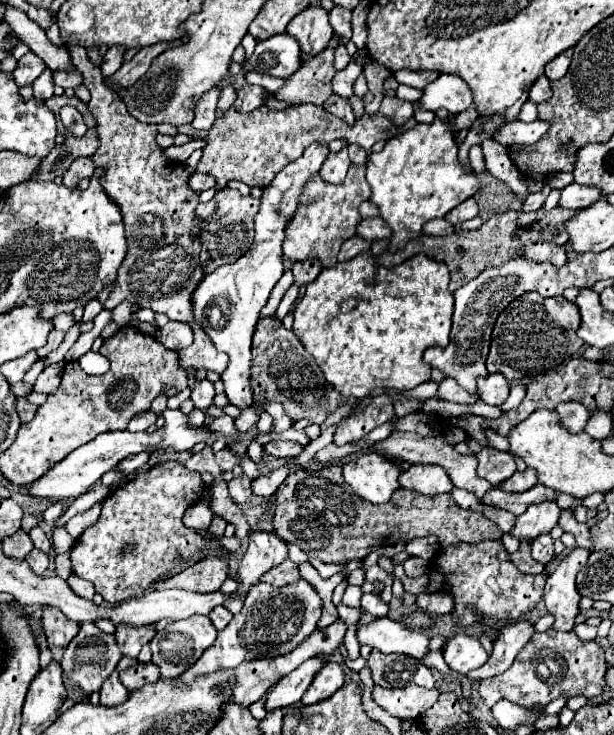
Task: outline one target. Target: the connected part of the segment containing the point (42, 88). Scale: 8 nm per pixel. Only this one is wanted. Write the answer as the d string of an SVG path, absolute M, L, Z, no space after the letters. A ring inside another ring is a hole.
M46 68L43 73L33 82L33 97L37 100L47 100L54 95L54 83L51 70Z

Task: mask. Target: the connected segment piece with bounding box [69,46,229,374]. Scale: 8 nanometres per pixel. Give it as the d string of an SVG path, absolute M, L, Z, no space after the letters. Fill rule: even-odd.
M69 46L69 52L75 60L75 68L83 74L83 84L91 92L89 110L97 120L97 132L101 138L101 144L91 158L95 166L107 170L103 188L123 212L125 236L129 244L129 252L117 274L117 286L103 306L113 310L119 302L129 300L141 308L163 312L169 320L187 322L193 328L195 340L189 348L179 350L181 366L223 374L229 356L211 344L207 334L199 330L199 324L191 324L191 288L195 288L195 284L199 284L199 280L205 276L199 268L199 228L193 222L193 210L199 204L199 194L187 188L191 174L185 172L181 164L173 164L161 156L161 148L155 142L157 126L143 124L127 112L125 102L101 82L103 76L89 60L87 50Z

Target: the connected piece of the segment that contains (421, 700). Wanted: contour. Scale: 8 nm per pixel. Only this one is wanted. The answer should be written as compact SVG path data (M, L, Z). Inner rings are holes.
M373 686L371 698L395 718L419 718L439 698L439 690L425 690L419 686L381 688Z

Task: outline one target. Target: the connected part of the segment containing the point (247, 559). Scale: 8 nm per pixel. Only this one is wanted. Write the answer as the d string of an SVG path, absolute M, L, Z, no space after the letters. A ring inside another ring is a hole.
M253 532L249 548L239 566L239 592L245 598L251 584L259 582L259 576L287 558L287 542L275 532Z

